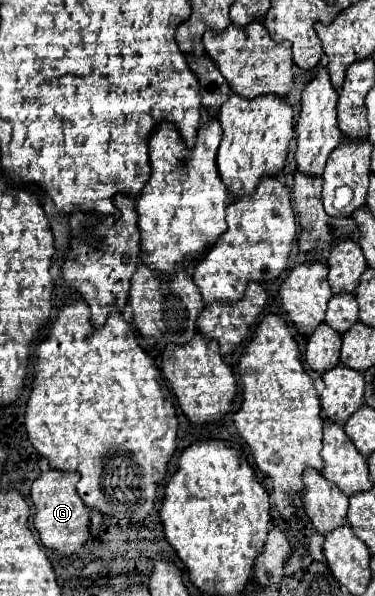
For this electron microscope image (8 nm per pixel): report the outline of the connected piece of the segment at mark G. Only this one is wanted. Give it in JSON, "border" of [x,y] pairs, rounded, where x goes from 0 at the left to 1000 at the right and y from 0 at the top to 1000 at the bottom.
{"border":[[[131,787],[109,794],[88,814],[83,814],[83,837],[93,844],[93,888],[109,901],[109,911],[120,918],[152,921],[168,931],[195,931],[211,924],[211,918],[232,908],[237,901],[237,851],[221,844],[211,834],[200,814],[211,807],[205,790],[157,790],[157,787]]]}

